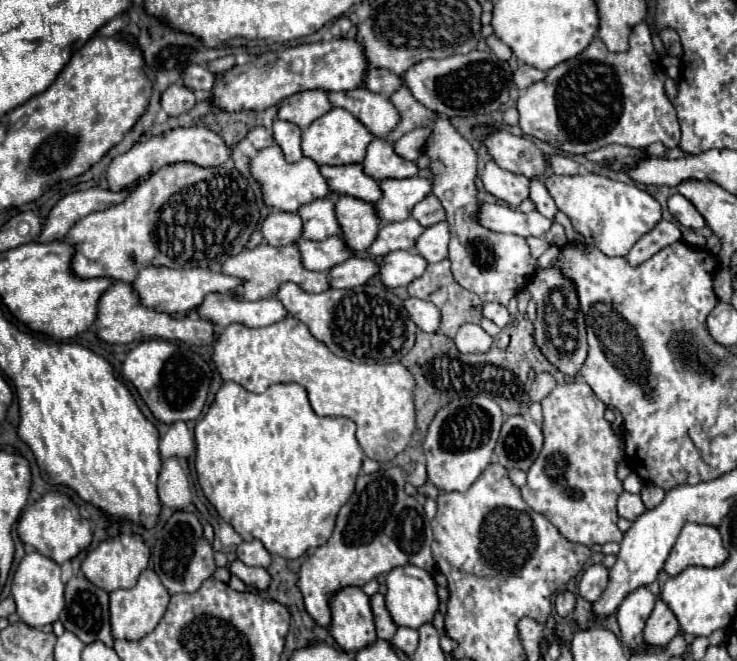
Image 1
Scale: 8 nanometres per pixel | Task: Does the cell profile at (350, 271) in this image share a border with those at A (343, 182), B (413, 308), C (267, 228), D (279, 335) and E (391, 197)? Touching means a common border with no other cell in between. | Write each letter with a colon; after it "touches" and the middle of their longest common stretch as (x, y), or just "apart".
A: apart
B: apart
C: apart
D: apart
E: apart

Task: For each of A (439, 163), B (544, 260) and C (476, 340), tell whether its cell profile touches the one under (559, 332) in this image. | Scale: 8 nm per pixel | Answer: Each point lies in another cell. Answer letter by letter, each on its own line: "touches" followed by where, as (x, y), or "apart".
A: touches (531, 278)
B: touches (544, 267)
C: apart

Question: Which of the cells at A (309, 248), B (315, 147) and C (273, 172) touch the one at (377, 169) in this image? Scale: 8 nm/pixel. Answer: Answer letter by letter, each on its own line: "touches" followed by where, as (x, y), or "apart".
A: apart
B: touches (366, 149)
C: apart

